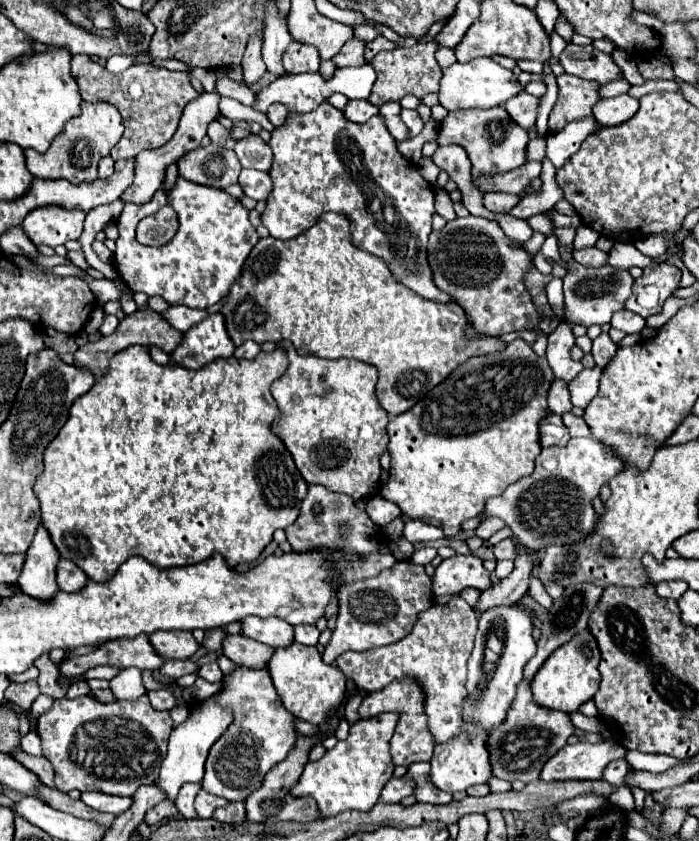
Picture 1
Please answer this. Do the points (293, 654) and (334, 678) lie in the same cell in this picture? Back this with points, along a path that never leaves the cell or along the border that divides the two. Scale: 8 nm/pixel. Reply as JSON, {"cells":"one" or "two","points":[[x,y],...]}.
{"cells":"one","points":[[305,670],[330,671]]}

